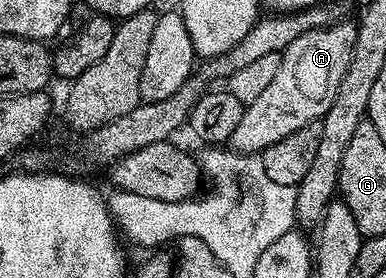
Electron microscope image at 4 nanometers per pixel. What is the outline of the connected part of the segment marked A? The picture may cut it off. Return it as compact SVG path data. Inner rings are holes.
M343 19L299 35L281 53L278 72L266 90L246 106L238 127L229 136L228 146L237 153L260 154L292 131L318 122L334 103L339 83L350 65L357 38L357 24Z

